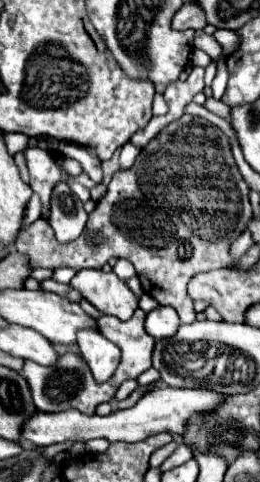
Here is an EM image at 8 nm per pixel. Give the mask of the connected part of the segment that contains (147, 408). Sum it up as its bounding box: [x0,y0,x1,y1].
[20,387,224,447]

